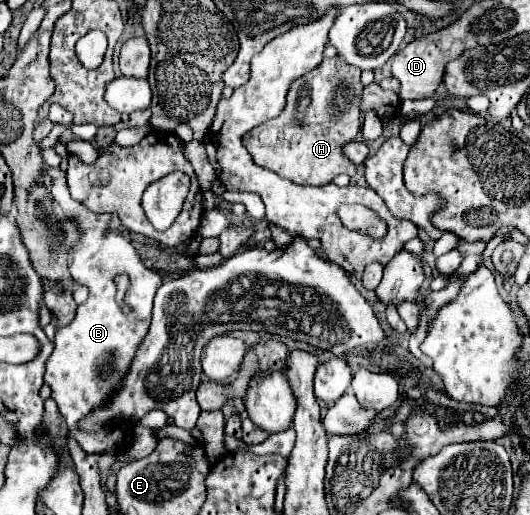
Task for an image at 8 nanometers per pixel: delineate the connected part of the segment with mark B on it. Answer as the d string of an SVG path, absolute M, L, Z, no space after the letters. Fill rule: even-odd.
M59 166L49 168L49 178L51 196L55 196L55 202L61 206L65 216L69 216L75 222L81 234L79 242L73 246L69 268L77 284L89 286L89 298L77 308L77 316L73 318L73 322L57 330L55 350L47 360L45 382L51 386L51 396L67 422L67 438L75 438L87 454L97 454L99 468L109 470L115 464L119 450L131 438L131 422L127 422L125 428L121 420L109 420L101 426L101 430L95 432L81 430L79 422L95 408L105 408L109 398L129 372L133 356L149 330L153 298L163 280L157 272L143 266L137 250L127 238L107 228L111 220L109 214L95 214L85 204L71 198L65 170L61 170ZM121 274L127 274L131 282L123 298L131 312L123 312L115 302L115 278Z

